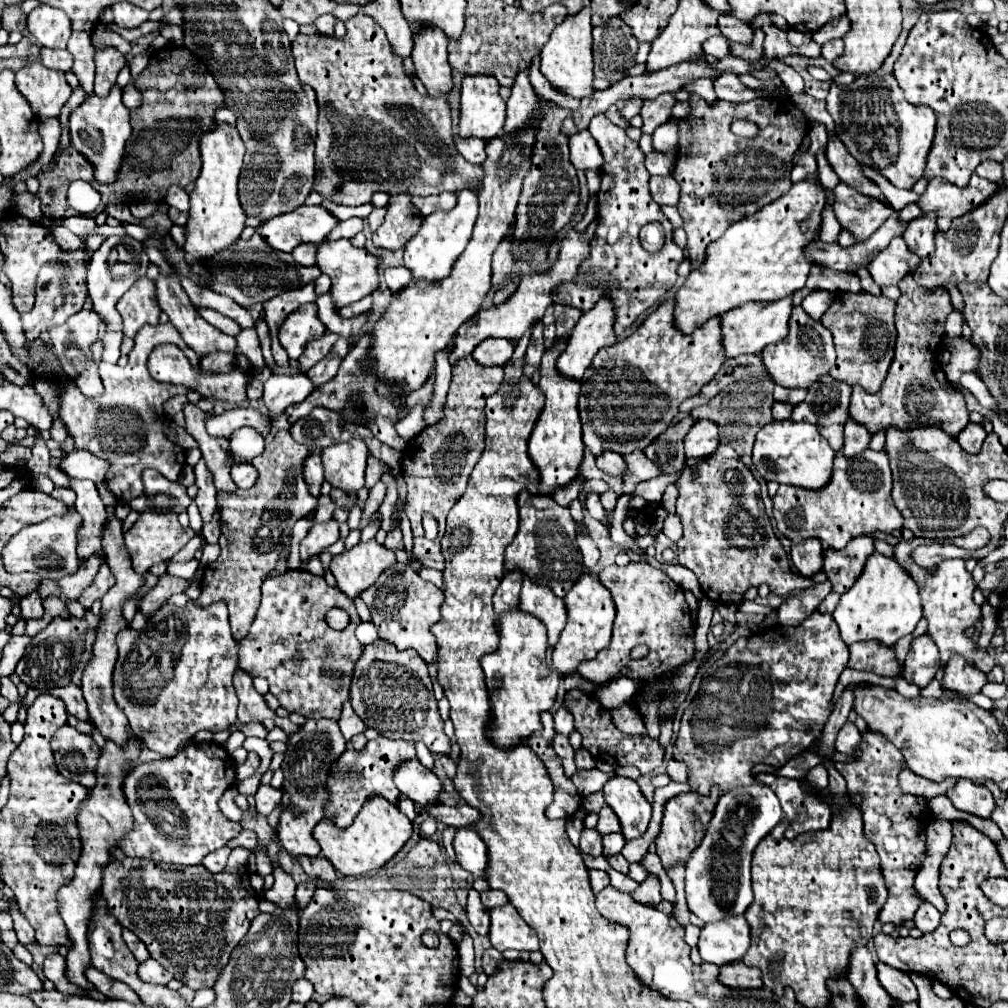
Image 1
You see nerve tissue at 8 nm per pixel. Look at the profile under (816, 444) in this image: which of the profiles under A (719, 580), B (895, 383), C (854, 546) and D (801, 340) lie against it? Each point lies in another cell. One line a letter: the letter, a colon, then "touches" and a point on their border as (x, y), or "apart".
A: touches (755, 474)
B: apart
C: apart
D: apart

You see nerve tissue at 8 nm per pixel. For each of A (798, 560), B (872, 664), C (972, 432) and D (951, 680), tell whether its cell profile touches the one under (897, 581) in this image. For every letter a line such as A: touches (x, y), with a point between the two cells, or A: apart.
A: apart
B: touches (871, 640)
C: apart
D: apart

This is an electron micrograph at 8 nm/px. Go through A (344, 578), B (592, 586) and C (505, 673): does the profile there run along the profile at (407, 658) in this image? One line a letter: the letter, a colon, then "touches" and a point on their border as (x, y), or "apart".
A: apart
B: apart
C: apart

